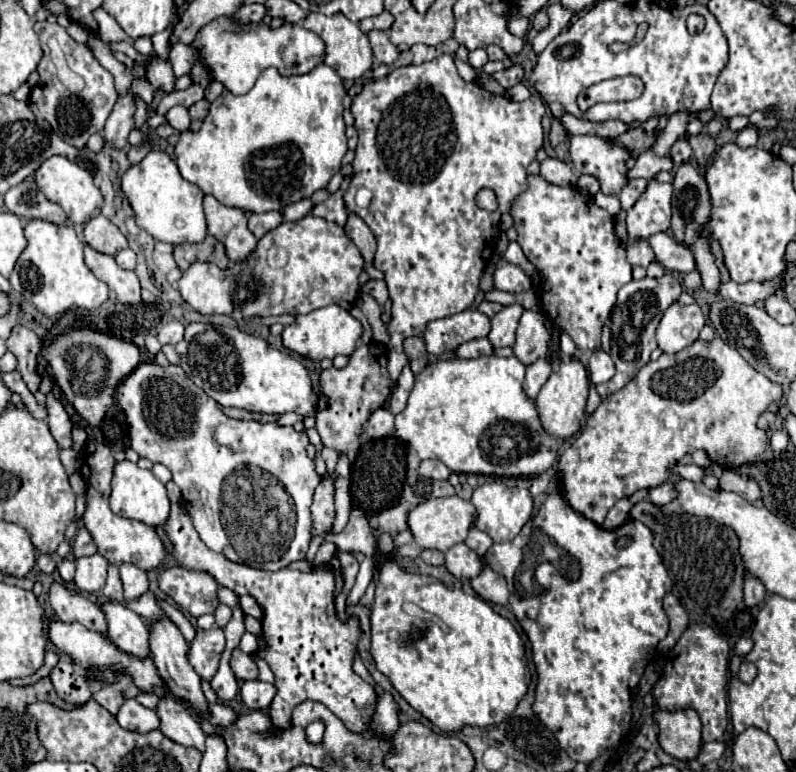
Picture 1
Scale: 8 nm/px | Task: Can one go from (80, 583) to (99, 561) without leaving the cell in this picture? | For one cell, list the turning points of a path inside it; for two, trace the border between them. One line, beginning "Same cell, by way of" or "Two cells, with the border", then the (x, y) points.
Same cell, by way of (87, 585)

